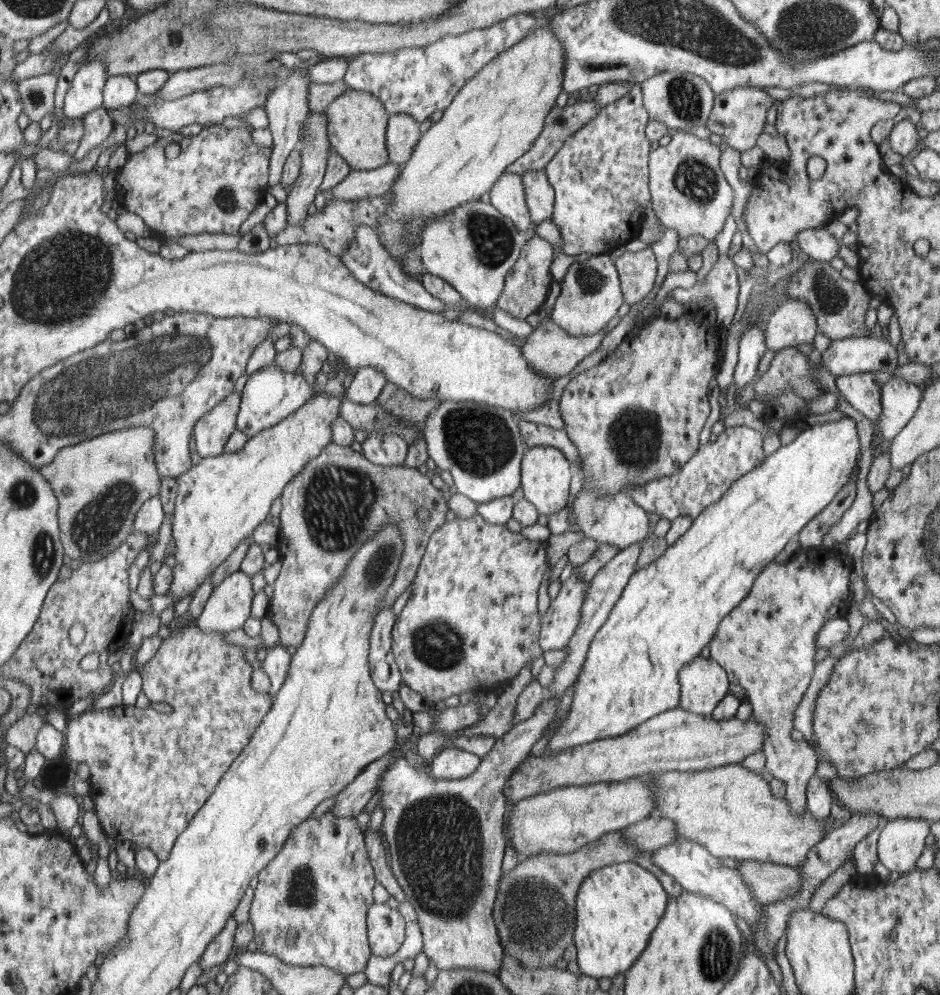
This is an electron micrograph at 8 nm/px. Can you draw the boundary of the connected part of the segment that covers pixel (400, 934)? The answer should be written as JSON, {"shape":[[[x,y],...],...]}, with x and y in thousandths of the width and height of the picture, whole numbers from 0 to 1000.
{"shape":[[[413,908],[393,911],[393,941],[400,961],[419,960],[430,947],[432,926],[423,914]]]}

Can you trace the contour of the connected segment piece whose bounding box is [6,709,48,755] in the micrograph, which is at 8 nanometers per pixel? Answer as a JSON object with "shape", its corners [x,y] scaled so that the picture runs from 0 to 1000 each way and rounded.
{"shape":[[[34,715],[6,734],[6,746],[30,759],[39,751],[39,739],[43,731],[51,727],[50,722],[43,721]]]}

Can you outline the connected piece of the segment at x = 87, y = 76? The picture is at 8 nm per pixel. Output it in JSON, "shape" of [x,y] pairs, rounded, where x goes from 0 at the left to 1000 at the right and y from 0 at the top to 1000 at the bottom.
{"shape":[[[98,59],[89,63],[77,78],[77,85],[72,88],[68,98],[67,114],[72,121],[87,120],[94,113],[110,107],[110,88],[115,80],[115,71],[109,59]]]}

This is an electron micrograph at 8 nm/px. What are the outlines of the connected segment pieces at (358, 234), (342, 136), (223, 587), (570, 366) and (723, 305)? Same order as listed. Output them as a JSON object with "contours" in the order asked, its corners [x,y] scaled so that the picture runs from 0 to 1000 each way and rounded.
{"contours":[[[[379,228],[376,239],[376,243],[371,243],[369,251],[363,256],[363,263],[389,288],[394,288],[403,295],[419,302],[422,301],[423,303],[435,305],[437,308],[444,309],[447,312],[464,315],[479,310],[473,305],[470,305],[468,301],[461,299],[452,291],[447,280],[437,279],[426,269],[426,265],[410,251],[410,246],[406,245],[401,233],[396,228]]],[[[368,90],[347,111],[353,152],[360,154],[376,170],[396,171],[414,163],[414,114],[401,95],[385,90]]],[[[255,573],[248,575],[228,590],[216,614],[205,626],[214,630],[215,633],[235,636],[260,631],[260,625],[266,621],[268,599],[270,599],[270,595],[268,595],[268,587],[266,587],[266,579]]],[[[583,317],[583,321],[577,327],[570,329],[566,336],[560,340],[560,344],[553,349],[553,353],[568,372],[591,382],[614,370],[621,360],[624,360],[638,348],[643,339],[644,336],[640,334],[618,339],[606,337],[587,323],[586,317]]],[[[777,216],[776,222],[772,223],[771,229],[764,235],[764,238],[760,241],[764,246],[765,261],[760,265],[760,269],[749,277],[747,285],[745,281],[739,283],[739,287],[732,290],[719,289],[715,291],[716,298],[719,305],[732,306],[732,304],[744,303],[745,301],[755,301],[762,309],[763,322],[769,324],[770,327],[774,328],[781,321],[783,316],[786,297],[786,281],[783,273],[783,267],[780,261],[776,261],[774,253],[776,247],[781,238],[783,232],[783,224],[781,218]]]]}

